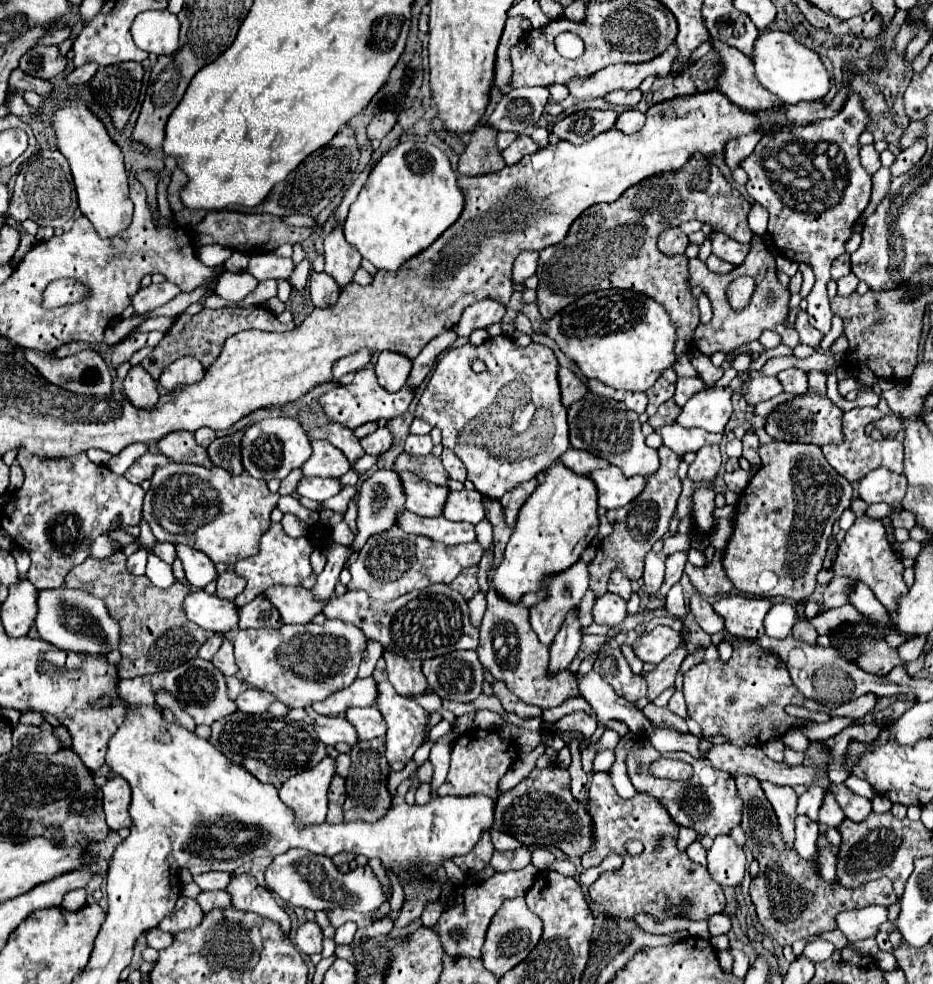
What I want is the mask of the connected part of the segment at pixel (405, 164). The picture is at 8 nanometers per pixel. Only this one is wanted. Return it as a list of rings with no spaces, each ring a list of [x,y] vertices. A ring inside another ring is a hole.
[[[401,141],[391,151],[387,151],[369,173],[369,179],[363,187],[363,197],[359,197],[351,205],[351,211],[345,219],[345,239],[355,245],[359,253],[369,259],[377,269],[395,271],[405,259],[429,247],[451,223],[455,223],[455,219],[463,211],[463,203],[465,197],[459,191],[457,173],[451,169],[447,155],[431,143]]]

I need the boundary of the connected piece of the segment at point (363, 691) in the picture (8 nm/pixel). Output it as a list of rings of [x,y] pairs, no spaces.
[[[373,677],[355,679],[355,683],[347,689],[329,695],[325,701],[315,703],[315,711],[321,715],[343,715],[351,707],[373,707],[379,697],[379,689]]]

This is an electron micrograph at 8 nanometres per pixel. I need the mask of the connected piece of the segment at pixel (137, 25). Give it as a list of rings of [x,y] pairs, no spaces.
[[[143,11],[135,17],[131,35],[139,49],[155,55],[179,51],[179,19],[171,11]]]

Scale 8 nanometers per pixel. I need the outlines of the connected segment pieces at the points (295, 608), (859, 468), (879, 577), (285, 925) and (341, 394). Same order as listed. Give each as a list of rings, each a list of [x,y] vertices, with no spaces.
[[[271,587],[265,595],[279,609],[283,623],[311,623],[311,619],[327,605],[327,601],[317,599],[305,587]]]
[[[855,407],[843,415],[843,433],[845,443],[841,445],[827,445],[823,447],[823,455],[829,461],[829,465],[843,475],[849,483],[857,483],[861,477],[865,477],[869,471],[877,467],[887,467],[895,473],[903,473],[903,445],[895,439],[887,441],[875,441],[865,433],[865,427],[871,423],[871,419],[883,417],[877,407]]]
[[[867,515],[857,517],[853,527],[847,531],[845,541],[839,545],[837,559],[833,563],[833,573],[835,573],[835,577],[847,575],[847,577],[863,581],[875,593],[875,597],[885,605],[885,609],[891,613],[897,611],[899,599],[907,595],[901,559],[891,551],[891,545],[887,543],[887,537],[885,537],[883,523],[879,519],[871,519]]]
[[[243,873],[239,877],[233,877],[231,887],[227,891],[231,893],[233,905],[237,909],[251,911],[251,913],[257,913],[263,919],[275,921],[275,923],[281,925],[283,933],[289,935],[289,929],[291,929],[289,915],[283,911],[283,907],[277,905],[271,891],[267,891],[265,887],[257,887],[257,881],[255,881],[253,875]]]
[[[361,369],[353,383],[351,385],[337,385],[335,389],[331,389],[329,393],[325,393],[321,397],[321,407],[323,411],[327,413],[327,417],[335,423],[343,423],[347,425],[349,429],[355,429],[363,423],[369,423],[369,421],[377,421],[377,419],[395,419],[395,417],[401,417],[409,403],[413,401],[415,397],[415,389],[405,385],[403,389],[391,393],[387,389],[383,389],[379,383],[377,383],[377,375],[373,369]]]

